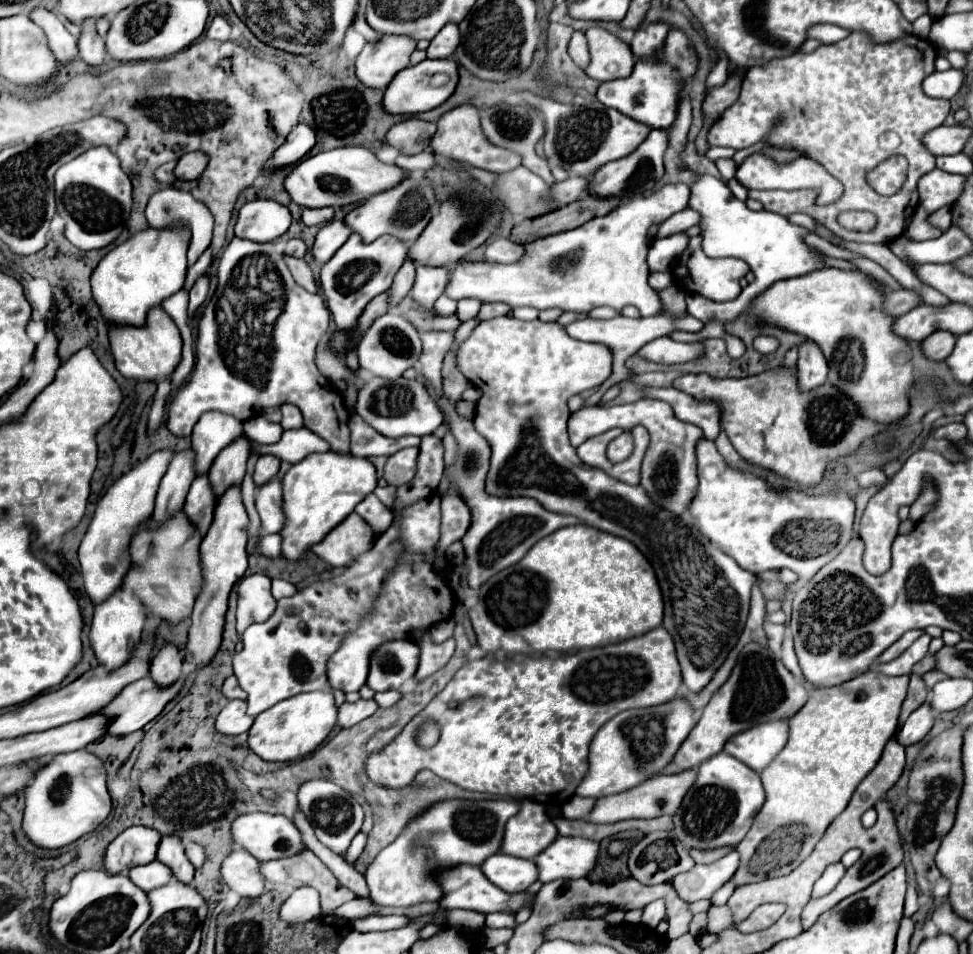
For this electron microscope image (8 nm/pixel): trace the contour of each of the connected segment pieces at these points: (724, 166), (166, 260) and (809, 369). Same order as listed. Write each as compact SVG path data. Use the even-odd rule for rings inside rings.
M717 160L715 162L717 164L717 168L719 168L719 172L721 172L721 176L725 178L725 180L731 180L733 176L735 176L735 162L733 160Z
M147 228L143 232L137 232L133 238L129 238L125 244L115 246L95 268L91 276L91 290L93 300L99 306L99 312L103 320L109 326L143 326L147 312L155 306L161 306L161 302L175 292L183 288L185 272L187 272L187 246L189 246L189 230L187 228L171 228L171 230L155 230Z
M805 340L799 346L797 368L799 368L799 388L801 390L811 390L827 382L827 372L829 372L827 360L821 348L811 340Z

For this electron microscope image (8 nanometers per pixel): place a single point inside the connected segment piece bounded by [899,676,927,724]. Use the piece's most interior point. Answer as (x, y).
(917, 695)

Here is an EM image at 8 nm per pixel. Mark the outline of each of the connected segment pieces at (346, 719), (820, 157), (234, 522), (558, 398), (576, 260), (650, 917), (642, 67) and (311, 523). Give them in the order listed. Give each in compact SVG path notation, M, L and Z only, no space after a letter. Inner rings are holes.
M359 700L355 704L349 704L345 702L341 708L339 708L339 726L341 728L351 728L355 724L359 724L361 720L373 716L377 712L377 702L375 700Z
M851 32L845 40L839 40L829 46L819 46L815 52L805 54L797 52L789 58L773 60L771 64L751 68L747 70L747 76L743 78L743 88L739 100L725 110L725 114L711 126L709 130L709 146L727 146L733 150L743 150L759 140L765 140L769 136L769 142L773 146L777 144L787 144L799 150L801 154L815 158L825 166L825 170L835 176L837 180L843 182L845 194L829 206L815 206L817 190L796 190L796 191L758 191L749 190L748 197L761 202L765 210L789 216L795 212L803 212L823 224L827 230L831 230L837 236L843 236L845 240L853 242L873 242L873 244L885 244L897 238L903 232L905 218L913 214L913 210L919 204L917 196L917 180L931 172L935 168L935 156L927 152L923 146L923 136L941 126L951 110L949 100L939 100L939 98L929 98L925 96L921 84L923 80L935 72L935 58L937 58L937 48L919 36L905 36L899 40L893 40L891 44L879 44L873 42L867 32ZM777 118L783 118L783 124L775 124ZM889 156L905 156L909 160L909 172L903 188L893 194L893 196L879 196L877 192L871 192L867 186L867 172L881 164L881 160L887 160ZM845 210L867 210L877 216L877 224L869 232L851 232L845 230L839 222L837 216Z
M233 484L225 490L225 494L217 500L213 524L209 532L205 534L201 542L201 566L203 566L203 590L199 594L199 600L195 602L193 616L191 616L191 628L189 628L189 642L185 648L185 662L195 666L205 666L213 660L215 652L221 646L221 632L225 622L225 610L227 610L227 596L233 588L233 584L243 578L247 570L247 512L241 500L241 486Z
M499 316L499 318L493 318L493 320L487 320L487 322L481 322L467 340L463 340L463 344L459 344L457 348L457 368L463 372L463 376L475 386L475 388L481 388L483 390L483 396L481 400L477 402L477 414L473 418L473 424L475 424L475 430L489 442L491 446L491 460L489 460L489 474L485 478L485 490L491 492L493 496L529 496L529 498L535 498L539 504L543 504L543 508L547 508L549 512L559 512L559 514L567 514L567 516L575 516L579 518L581 522L589 524L589 526L595 526L599 530L605 530L609 534L615 534L615 536L621 536L621 538L627 538L629 542L633 542L645 556L647 560L653 564L655 572L657 572L657 578L659 578L659 586L661 586L661 592L663 592L663 600L665 600L665 620L663 620L663 626L667 628L667 632L673 636L675 640L675 646L677 646L677 658L679 658L679 664L681 664L681 672L683 672L683 682L685 686L691 690L691 692L701 692L713 678L713 674L717 672L717 668L725 662L727 654L735 648L741 632L743 632L743 626L745 626L745 620L747 620L747 614L749 614L749 598L751 598L751 586L755 584L755 576L743 568L739 568L739 564L735 564L735 560L731 560L727 554L719 552L719 548L715 548L711 544L711 540L707 540L691 522L689 518L683 514L683 516L671 516L671 512L667 512L665 508L659 508L649 496L647 492L643 492L641 486L629 486L621 480L615 480L611 478L609 474L603 474L601 470L593 468L593 466L587 466L579 460L575 448L569 444L569 436L567 436L567 420L571 416L569 412L569 398L575 396L575 394L581 394L585 390L591 390L593 386L601 386L609 376L611 376L611 368L613 368L613 354L611 350L605 346L605 344L595 344L595 342L581 342L581 340L573 340L567 336L565 328L559 326L557 322L541 322L541 320L533 320L533 322L523 322L523 320L517 320L513 316Z
M669 184L651 196L633 196L625 200L625 204L609 212L607 216L595 218L579 228L551 234L551 236L523 244L525 254L515 264L463 260L455 266L453 276L449 278L449 284L445 288L445 294L453 298L455 302L463 298L477 298L481 302L503 302L511 308L531 306L537 310L561 308L561 310L573 310L573 312L591 312L597 306L611 306L615 310L621 310L623 306L633 304L639 308L641 316L655 316L663 312L663 304L659 300L659 294L647 284L647 276L649 276L647 230L653 222L663 222L675 212L685 210L687 202L689 202L689 188L685 184Z
M655 900L651 902L645 910L643 910L643 918L641 918L641 924L655 930L657 924L665 920L665 900Z
M669 28L663 48L657 50L657 54L651 58L637 60L635 70L629 78L603 82L597 88L597 100L651 128L667 130L677 118L677 106L681 100L681 92L693 80L697 66L699 66L699 54L695 52L687 34L679 28Z
M311 454L291 466L283 476L283 514L285 526L281 538L281 556L289 562L299 562L311 546L319 544L337 524L341 524L355 506L375 490L377 472L369 460L351 454Z

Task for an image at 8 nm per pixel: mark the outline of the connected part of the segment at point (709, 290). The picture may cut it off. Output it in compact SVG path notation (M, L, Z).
M701 236L691 237L687 248L679 257L679 264L673 270L677 286L685 292L695 292L695 294L701 294L709 300L719 300L719 302L735 300L741 292L739 280L749 272L747 262L737 260L737 258L709 258L703 252L701 241Z

